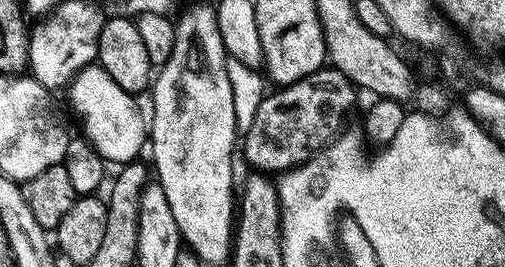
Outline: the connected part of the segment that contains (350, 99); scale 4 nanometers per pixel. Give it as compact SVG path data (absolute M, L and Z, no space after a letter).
M323 68L312 72L312 76L304 76L291 86L284 86L267 93L263 102L256 110L255 119L252 126L246 131L240 142L240 150L246 153L246 158L251 162L253 169L258 172L285 172L297 167L307 165L319 154L327 149L339 137L342 125L346 122L346 117L350 114L350 109L354 106L354 94L356 87L340 71L333 68Z

